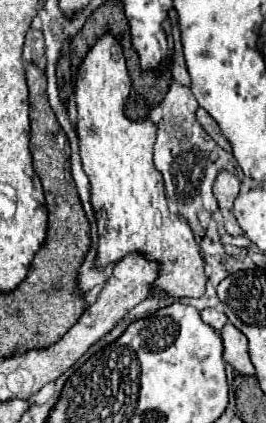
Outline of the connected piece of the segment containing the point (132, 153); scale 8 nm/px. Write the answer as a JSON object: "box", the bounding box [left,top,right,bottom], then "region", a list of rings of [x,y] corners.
{"box":[75,36,207,298],"region":[[[113,36],[97,40],[79,66],[79,74],[81,78],[75,82],[77,136],[83,170],[91,182],[91,206],[97,218],[99,246],[95,266],[107,268],[127,254],[143,254],[159,266],[159,276],[149,296],[159,292],[165,292],[169,298],[203,296],[207,282],[203,256],[189,224],[167,210],[161,174],[153,166],[157,128],[151,120],[133,122],[123,114],[131,80],[119,42]]]}

